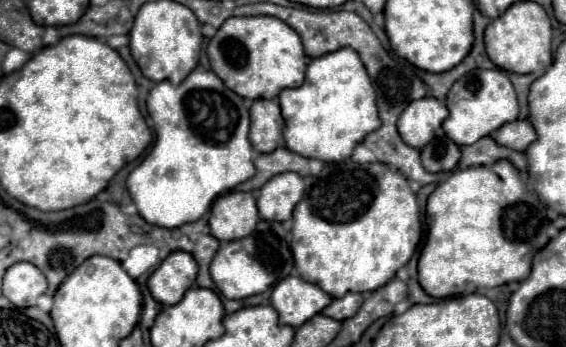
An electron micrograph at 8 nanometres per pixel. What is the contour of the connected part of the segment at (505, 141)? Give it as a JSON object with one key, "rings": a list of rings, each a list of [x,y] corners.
{"rings":[[[517,119],[517,121],[511,121],[511,123],[503,125],[501,129],[497,129],[493,133],[493,139],[499,145],[505,145],[513,151],[525,151],[537,139],[537,133],[529,121]]]}

